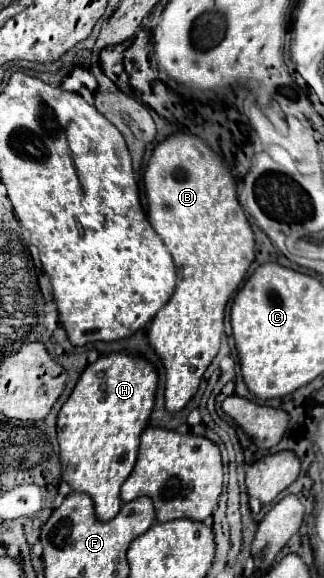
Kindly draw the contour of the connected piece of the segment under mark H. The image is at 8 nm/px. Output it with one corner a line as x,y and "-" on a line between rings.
111,353
105,357
99,357
91,367
83,371
79,377
71,397
65,401
65,405
59,411
57,417
57,441
59,441
59,461
61,461
61,477
69,483
69,487
75,493
85,493
93,499
95,505
95,517
99,521
111,521
119,509
119,489
133,471
137,449
139,449
139,437
147,425
147,419
153,409
155,399
155,387
157,387
157,373
141,357
129,357
123,353

